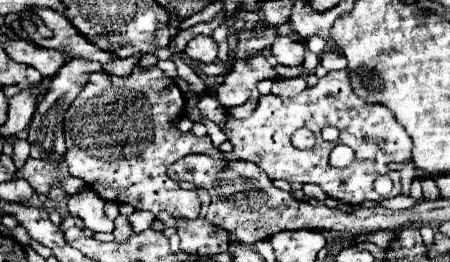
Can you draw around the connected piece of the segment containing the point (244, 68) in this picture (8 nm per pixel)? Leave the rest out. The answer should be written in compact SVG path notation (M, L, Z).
M254 53L250 57L236 59L230 75L216 91L220 105L224 109L242 105L264 79L278 79L278 73L274 73L274 67L268 63L264 53Z

